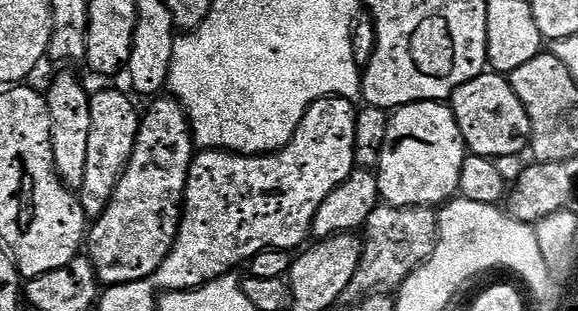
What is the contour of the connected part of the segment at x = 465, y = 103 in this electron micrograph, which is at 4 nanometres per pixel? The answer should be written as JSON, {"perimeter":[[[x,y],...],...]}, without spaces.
{"perimeter":[[[493,70],[464,82],[452,97],[454,117],[460,126],[462,140],[476,156],[522,156],[530,147],[530,119],[520,106],[509,79]]]}

